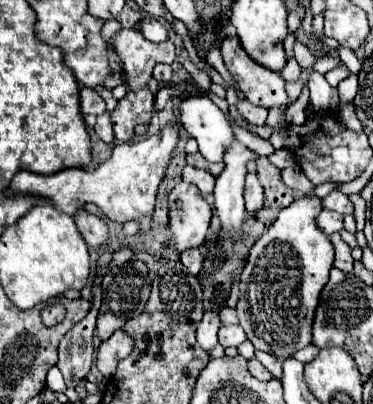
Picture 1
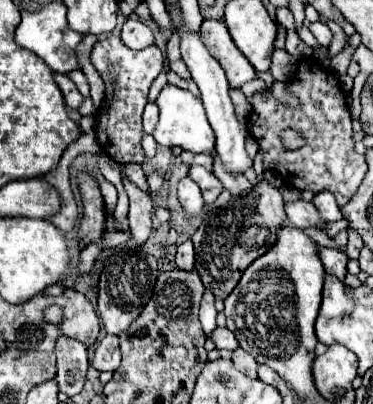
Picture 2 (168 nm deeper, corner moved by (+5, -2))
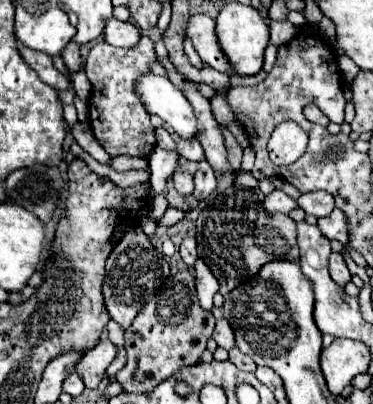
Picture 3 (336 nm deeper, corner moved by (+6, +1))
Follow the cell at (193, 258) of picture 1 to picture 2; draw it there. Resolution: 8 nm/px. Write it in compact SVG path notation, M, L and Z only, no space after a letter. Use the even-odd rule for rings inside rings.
M185 241L185 243L181 243L177 247L175 263L177 263L177 269L185 269L185 271L193 269L193 265L195 265L195 251L193 251L193 243L191 241Z

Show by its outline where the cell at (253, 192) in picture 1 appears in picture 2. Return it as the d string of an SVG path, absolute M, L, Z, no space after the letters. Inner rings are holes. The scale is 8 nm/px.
M213 153L213 159L215 159L215 175L219 177L219 181L223 183L223 187L231 193L231 195L247 195L251 193L251 183L247 181L245 175L231 175L231 173L225 173L225 169L221 169L221 161L217 161L217 153Z

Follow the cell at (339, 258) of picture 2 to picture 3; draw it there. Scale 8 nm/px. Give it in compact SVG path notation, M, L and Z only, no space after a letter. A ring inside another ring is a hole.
M334 252L334 254L330 256L330 264L328 264L328 266L330 266L330 276L332 276L332 280L334 280L338 286L344 286L344 284L350 282L352 274L350 274L350 270L348 270L342 254L336 254L336 252Z

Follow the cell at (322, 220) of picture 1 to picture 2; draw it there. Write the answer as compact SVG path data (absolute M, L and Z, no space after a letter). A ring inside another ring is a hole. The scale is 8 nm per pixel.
M295 201L295 203L285 203L285 211L289 217L289 223L299 229L317 229L317 231L327 231L327 221L321 219L319 211L315 205L307 201Z

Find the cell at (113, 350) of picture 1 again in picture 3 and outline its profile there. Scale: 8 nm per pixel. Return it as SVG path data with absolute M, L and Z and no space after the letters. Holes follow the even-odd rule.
M104 338L98 342L98 346L94 346L84 354L84 358L76 366L76 374L82 378L86 388L98 388L98 384L106 374L106 368L114 358L116 346L108 338Z

